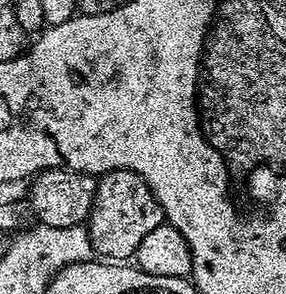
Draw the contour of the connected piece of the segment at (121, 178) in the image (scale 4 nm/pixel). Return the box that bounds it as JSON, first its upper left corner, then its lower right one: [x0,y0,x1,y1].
[86,169,165,263]

